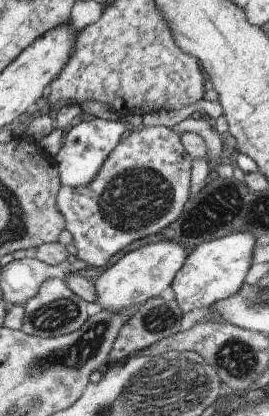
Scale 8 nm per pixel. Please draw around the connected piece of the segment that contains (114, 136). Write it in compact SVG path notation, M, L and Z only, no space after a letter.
M99 118L82 121L76 127L72 127L68 134L62 137L61 147L54 156L61 186L76 188L89 185L89 182L92 182L100 172L104 161L107 161L112 151L130 130L131 128L126 123L120 123L114 119Z

